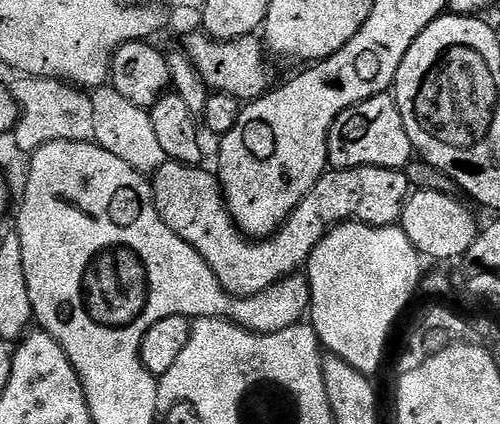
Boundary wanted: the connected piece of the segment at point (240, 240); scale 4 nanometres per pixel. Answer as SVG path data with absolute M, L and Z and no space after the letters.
M166 162L158 172L152 173L151 183L159 218L163 218L165 225L175 234L179 234L179 238L183 238L187 246L195 249L203 258L203 262L207 262L207 266L211 266L223 290L240 298L259 294L267 290L267 286L275 286L283 278L300 273L308 265L309 256L315 246L319 246L321 239L339 224L356 222L370 224L376 228L396 225L405 209L405 201L411 195L411 187L409 188L409 180L405 174L400 168L342 168L326 171L321 181L311 190L311 194L307 194L307 198L299 202L299 206L286 218L285 223L272 236L258 239L256 242L251 242L250 237L240 232L229 217L221 195L221 181L210 169L208 172L205 166Z

